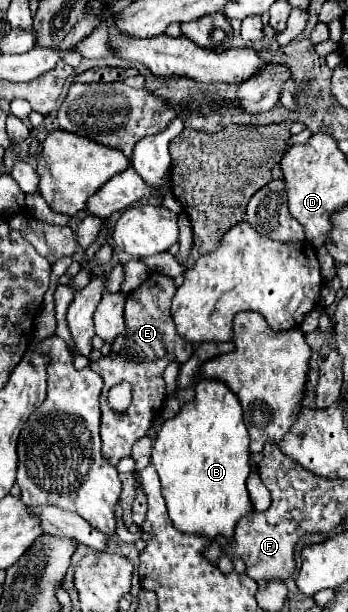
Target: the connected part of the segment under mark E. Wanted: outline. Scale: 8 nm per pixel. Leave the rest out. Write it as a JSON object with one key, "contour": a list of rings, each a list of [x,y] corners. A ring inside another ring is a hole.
{"contour":[[[151,271],[149,277],[133,289],[125,299],[125,321],[127,321],[127,333],[123,333],[111,347],[111,353],[89,367],[103,377],[103,393],[101,393],[101,441],[103,441],[103,457],[117,465],[119,459],[131,455],[131,447],[137,439],[147,435],[149,425],[157,411],[161,409],[165,401],[165,381],[163,371],[169,363],[177,361],[179,365],[185,363],[191,355],[191,343],[185,341],[173,323],[171,317],[171,299],[175,295],[175,283],[169,275],[163,275],[159,271]],[[127,381],[131,385],[131,405],[127,411],[117,413],[107,403],[107,391]]]}

